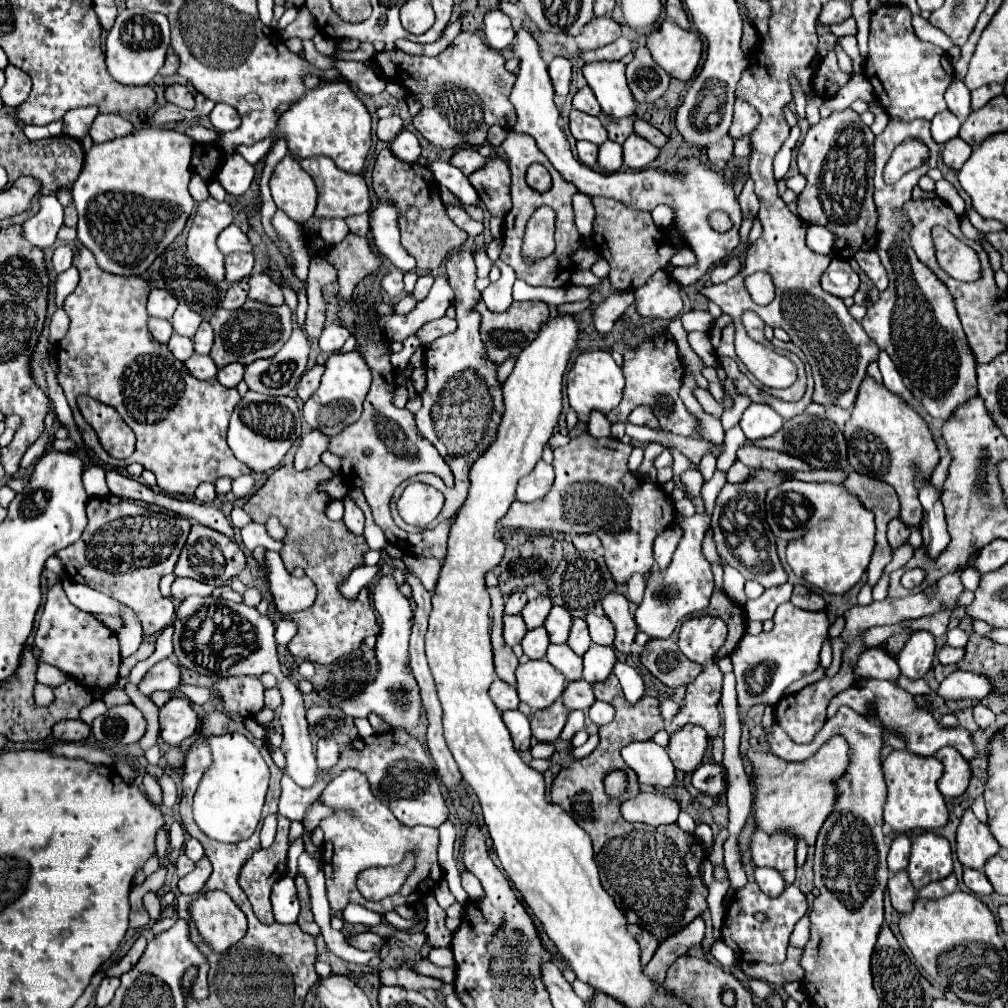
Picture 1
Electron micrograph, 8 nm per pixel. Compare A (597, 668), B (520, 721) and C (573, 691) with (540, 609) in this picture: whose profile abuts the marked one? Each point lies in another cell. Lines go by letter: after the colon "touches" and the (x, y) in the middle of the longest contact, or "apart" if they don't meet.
A: apart
B: apart
C: apart

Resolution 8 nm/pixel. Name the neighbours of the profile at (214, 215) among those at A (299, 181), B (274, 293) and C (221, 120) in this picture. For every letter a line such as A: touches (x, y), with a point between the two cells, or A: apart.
A: apart
B: apart
C: apart

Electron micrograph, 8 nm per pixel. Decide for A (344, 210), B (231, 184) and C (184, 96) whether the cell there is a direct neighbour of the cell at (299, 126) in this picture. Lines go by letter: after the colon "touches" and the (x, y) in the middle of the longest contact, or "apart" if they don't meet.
A: touches (332, 161)
B: touches (244, 158)
C: apart

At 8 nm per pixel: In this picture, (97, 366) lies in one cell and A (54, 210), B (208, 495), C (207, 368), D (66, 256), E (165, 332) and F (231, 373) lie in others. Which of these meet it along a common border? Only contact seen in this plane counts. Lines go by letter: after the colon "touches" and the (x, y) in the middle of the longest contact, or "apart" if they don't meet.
A: touches (58, 232)
B: touches (199, 485)
C: touches (196, 377)
D: touches (66, 243)
E: touches (152, 335)
F: touches (222, 384)

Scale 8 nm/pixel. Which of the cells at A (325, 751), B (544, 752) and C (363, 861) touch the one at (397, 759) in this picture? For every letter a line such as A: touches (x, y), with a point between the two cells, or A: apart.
A: touches (335, 763)
B: apart
C: touches (381, 801)

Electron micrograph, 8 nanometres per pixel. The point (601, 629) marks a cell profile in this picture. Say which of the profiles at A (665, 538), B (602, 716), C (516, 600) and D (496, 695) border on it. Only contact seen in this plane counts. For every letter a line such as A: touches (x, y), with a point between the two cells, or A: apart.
A: apart
B: apart
C: apart
D: apart

